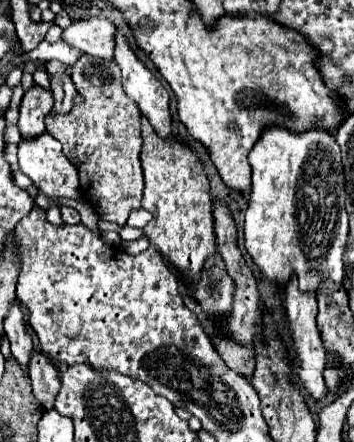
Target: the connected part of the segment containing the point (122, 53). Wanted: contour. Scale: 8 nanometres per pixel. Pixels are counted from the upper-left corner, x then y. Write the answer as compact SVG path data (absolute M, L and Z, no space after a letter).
M117 29L115 31L115 49L113 49L113 55L115 55L115 61L117 65L121 67L121 73L123 73L123 89L125 93L137 101L141 113L149 119L149 123L155 127L155 131L161 135L161 137L171 137L173 131L171 131L171 113L169 113L169 93L167 89L161 85L161 81L157 81L151 71L143 65L143 61L133 53L127 37Z

